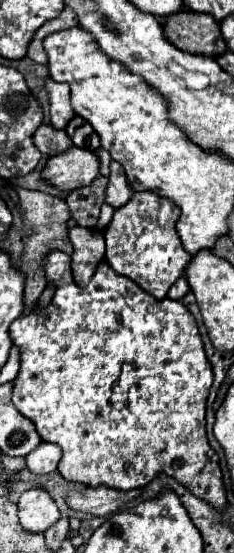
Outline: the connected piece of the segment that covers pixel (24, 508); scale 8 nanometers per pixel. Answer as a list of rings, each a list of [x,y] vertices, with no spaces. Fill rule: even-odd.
[[[31,488],[19,498],[19,522],[27,532],[43,534],[59,520],[59,510],[53,498],[43,488]]]

